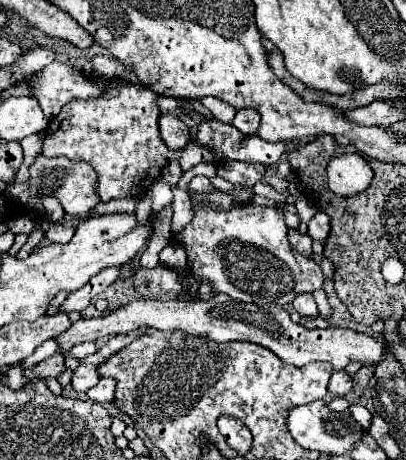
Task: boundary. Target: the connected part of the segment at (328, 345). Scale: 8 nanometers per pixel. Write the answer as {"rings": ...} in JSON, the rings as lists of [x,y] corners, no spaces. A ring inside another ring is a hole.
{"rings":[[[215,295],[209,301],[185,301],[185,299],[175,299],[175,301],[161,301],[161,299],[139,299],[131,301],[125,307],[119,307],[111,315],[103,315],[97,319],[79,319],[73,323],[65,335],[59,335],[55,341],[59,343],[59,355],[53,355],[37,365],[37,369],[25,371],[25,383],[31,379],[45,379],[45,377],[57,377],[61,371],[65,371],[63,359],[65,351],[71,347],[85,343],[85,341],[97,341],[105,335],[119,335],[119,333],[129,333],[139,327],[153,327],[159,331],[175,331],[181,329],[191,335],[203,335],[211,341],[225,343],[225,341],[251,341],[261,347],[267,347],[273,351],[281,361],[291,363],[291,365],[305,365],[313,361],[327,361],[333,365],[335,371],[345,369],[347,363],[359,361],[363,365],[377,365],[383,361],[383,353],[389,351],[389,345],[383,341],[375,341],[373,337],[367,337],[363,333],[355,333],[351,329],[341,329],[341,327],[327,327],[327,329],[305,329],[297,323],[291,321],[289,313],[283,307],[273,307],[273,309],[261,309],[253,303],[241,303],[235,299],[229,299],[227,295]]]}

